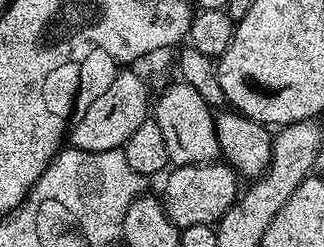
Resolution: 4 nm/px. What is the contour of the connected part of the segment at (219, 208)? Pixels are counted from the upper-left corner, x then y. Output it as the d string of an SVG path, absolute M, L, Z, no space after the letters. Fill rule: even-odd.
M221 160L204 162L198 166L173 166L165 180L165 187L159 191L159 197L167 216L178 228L213 226L220 222L239 197L239 175L232 166Z

